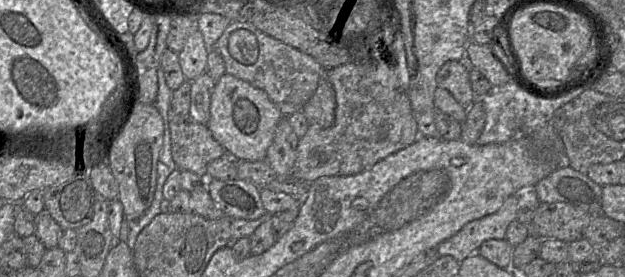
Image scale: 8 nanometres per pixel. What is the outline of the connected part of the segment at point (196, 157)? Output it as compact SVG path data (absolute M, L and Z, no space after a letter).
M171 107L168 111L172 158L179 170L189 170L205 177L207 165L223 156L225 149L213 138L206 125L194 121L190 116L180 116Z

